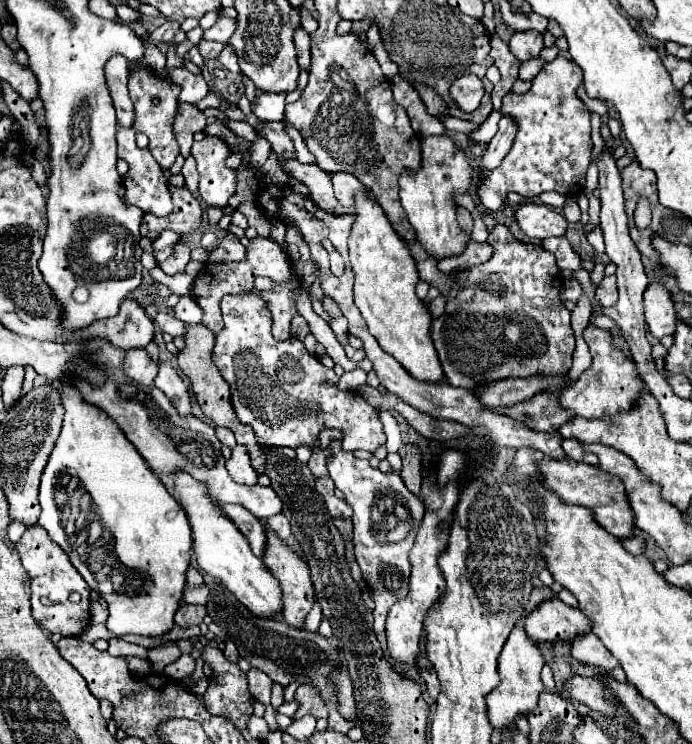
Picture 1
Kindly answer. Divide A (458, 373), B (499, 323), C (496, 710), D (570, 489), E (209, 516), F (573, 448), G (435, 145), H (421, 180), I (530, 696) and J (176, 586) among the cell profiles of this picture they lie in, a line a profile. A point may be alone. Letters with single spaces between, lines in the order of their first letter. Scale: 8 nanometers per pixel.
A B
C I
D
E
F
G H
J

